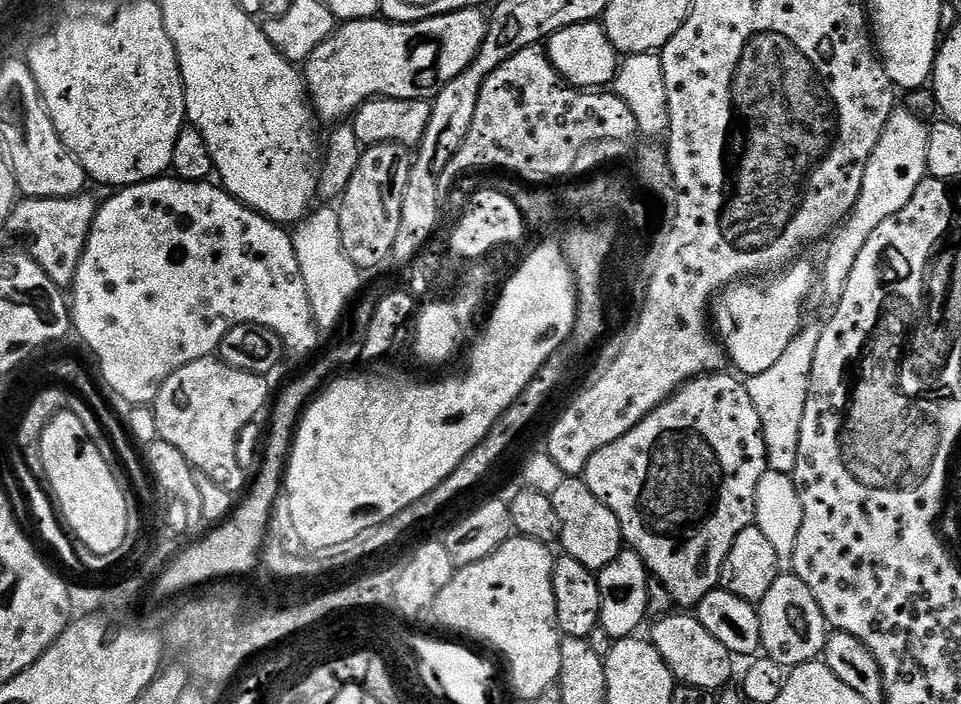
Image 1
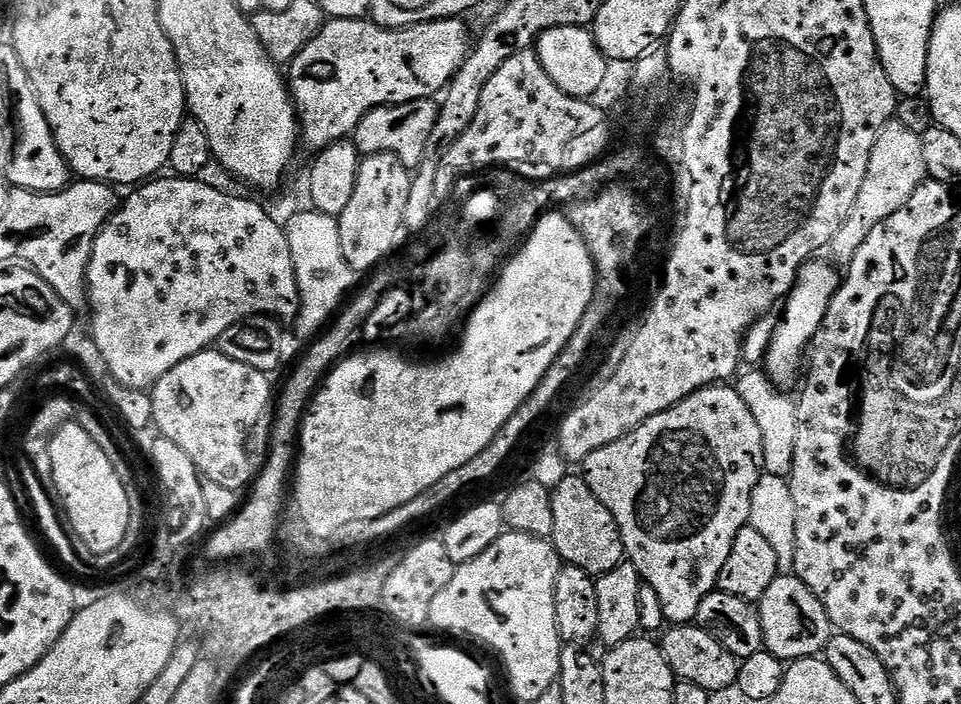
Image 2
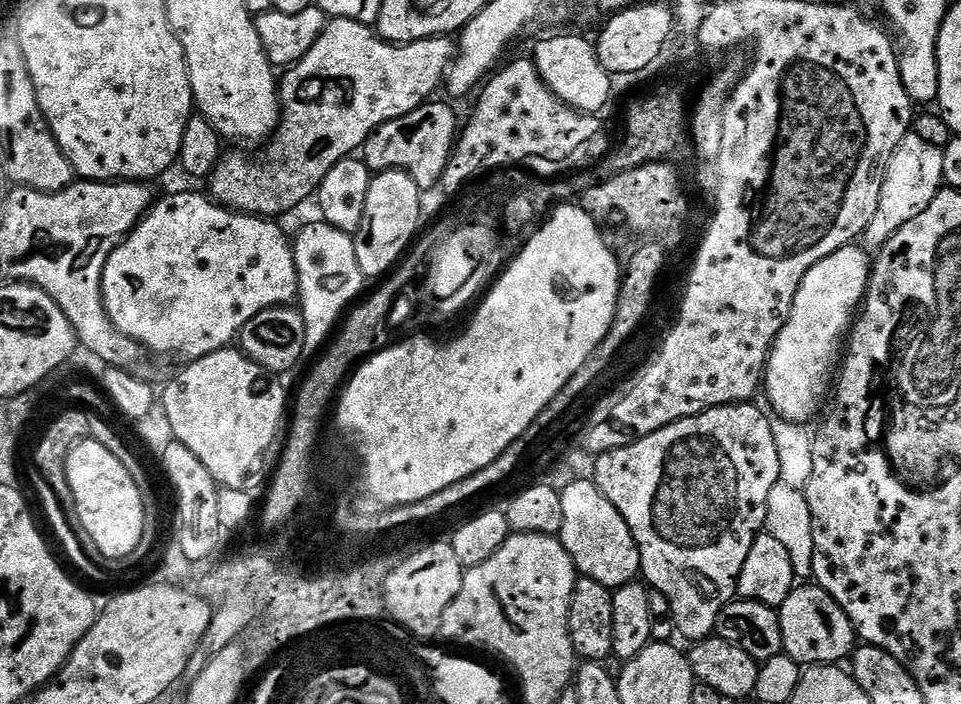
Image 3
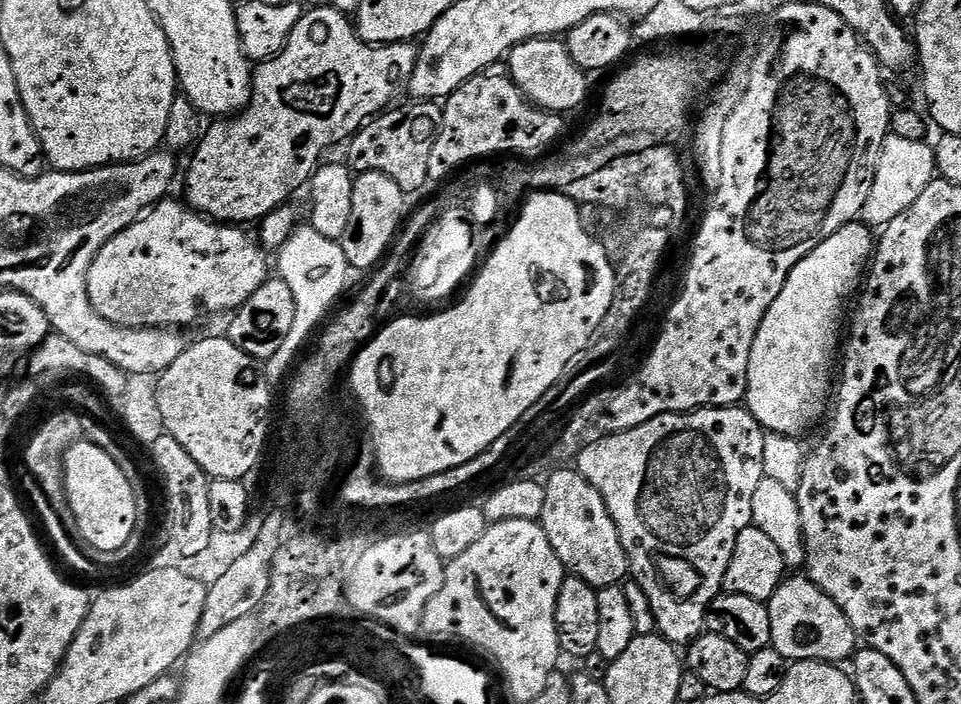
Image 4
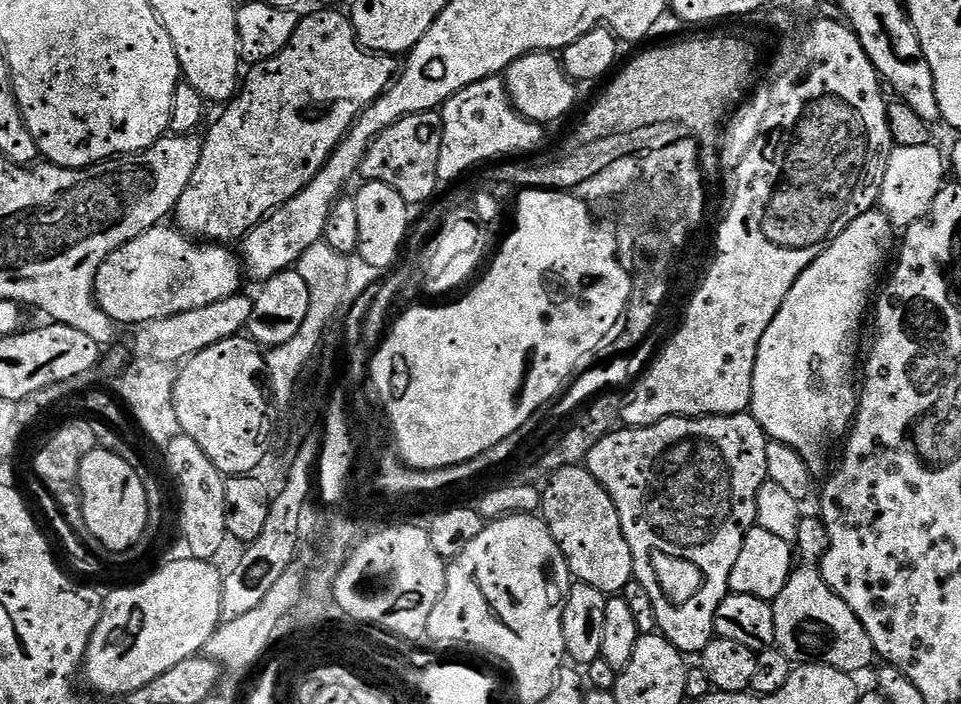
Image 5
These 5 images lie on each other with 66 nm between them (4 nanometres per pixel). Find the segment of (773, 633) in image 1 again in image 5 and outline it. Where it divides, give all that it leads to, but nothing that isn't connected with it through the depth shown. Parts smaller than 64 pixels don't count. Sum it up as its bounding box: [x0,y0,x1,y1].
[771,519,874,674]

